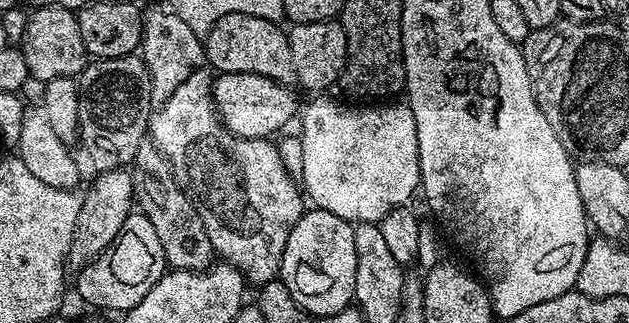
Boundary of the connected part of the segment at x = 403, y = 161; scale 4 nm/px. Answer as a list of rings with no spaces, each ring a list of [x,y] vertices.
[[[318,95],[315,101],[305,103],[300,113],[300,121],[302,119],[302,130],[300,136],[302,146],[304,147],[304,171],[300,174],[300,185],[304,190],[305,196],[310,197],[317,208],[324,211],[332,211],[332,215],[340,215],[340,219],[351,223],[357,222],[379,222],[384,219],[384,215],[388,215],[394,209],[403,208],[407,204],[406,201],[413,193],[417,194],[420,189],[420,163],[418,162],[418,140],[416,139],[416,119],[412,115],[409,104],[394,105],[398,103],[346,103],[350,105],[341,105],[338,101],[326,97],[330,95]]]

